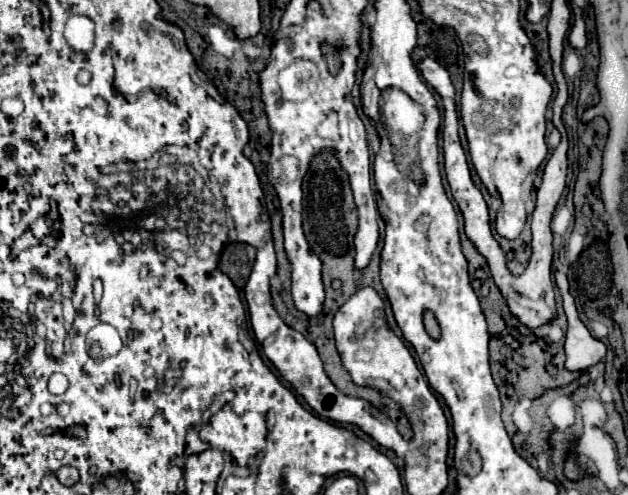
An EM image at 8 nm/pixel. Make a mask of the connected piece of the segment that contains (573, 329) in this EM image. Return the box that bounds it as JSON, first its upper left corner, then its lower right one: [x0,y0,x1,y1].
[556,271,606,371]

